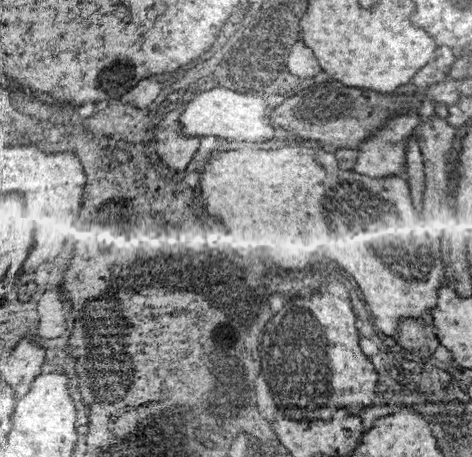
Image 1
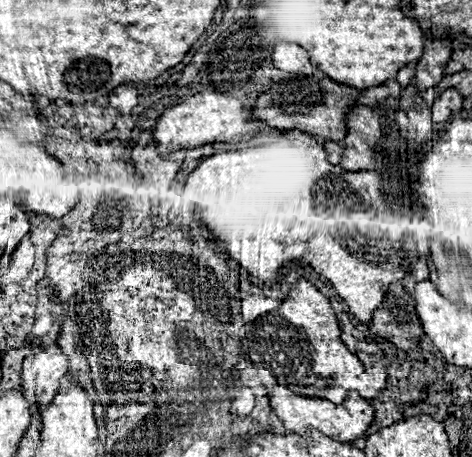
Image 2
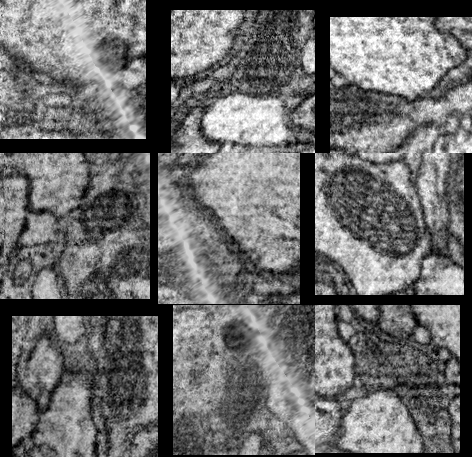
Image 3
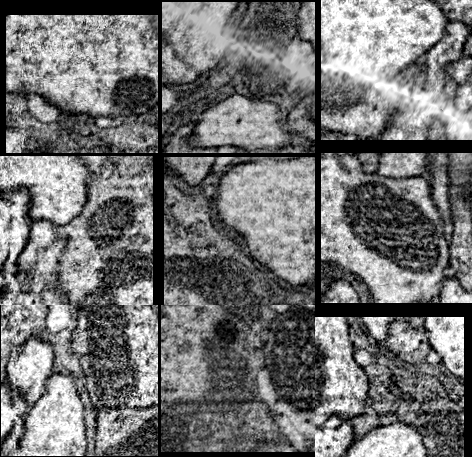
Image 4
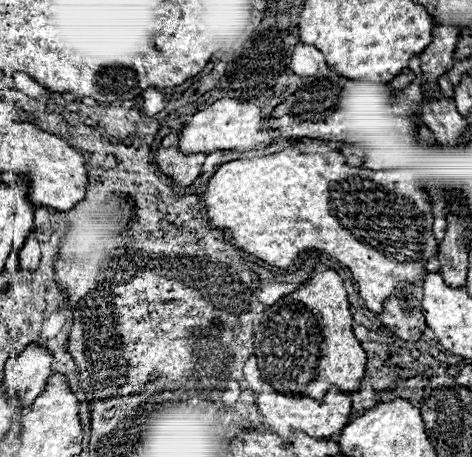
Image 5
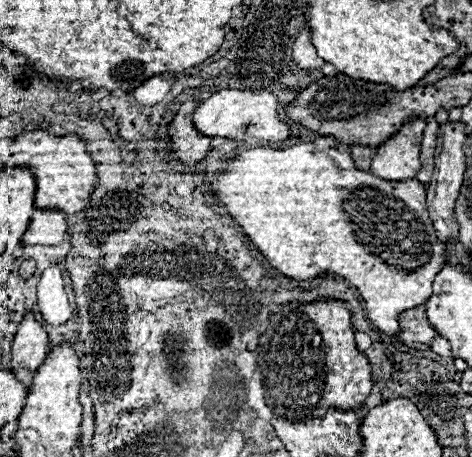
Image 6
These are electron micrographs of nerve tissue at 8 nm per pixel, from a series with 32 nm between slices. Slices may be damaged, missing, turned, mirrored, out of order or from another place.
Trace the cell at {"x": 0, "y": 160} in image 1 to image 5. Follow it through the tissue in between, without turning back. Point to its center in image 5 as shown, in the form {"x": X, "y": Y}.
{"x": 55, "y": 171}

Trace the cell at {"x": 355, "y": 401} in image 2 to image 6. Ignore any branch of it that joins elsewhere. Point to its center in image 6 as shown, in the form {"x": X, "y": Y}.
{"x": 337, "y": 434}

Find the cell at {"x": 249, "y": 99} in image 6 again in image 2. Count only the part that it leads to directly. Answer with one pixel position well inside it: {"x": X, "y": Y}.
{"x": 210, "y": 117}

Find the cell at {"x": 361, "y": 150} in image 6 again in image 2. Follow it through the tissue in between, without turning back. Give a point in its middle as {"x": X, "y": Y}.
{"x": 334, "y": 152}

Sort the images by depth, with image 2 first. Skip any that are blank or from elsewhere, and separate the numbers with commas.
2, 5, 4, 1, 3, 6

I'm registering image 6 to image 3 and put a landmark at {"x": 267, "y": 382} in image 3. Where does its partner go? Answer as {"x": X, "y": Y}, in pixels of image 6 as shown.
{"x": 246, "y": 380}

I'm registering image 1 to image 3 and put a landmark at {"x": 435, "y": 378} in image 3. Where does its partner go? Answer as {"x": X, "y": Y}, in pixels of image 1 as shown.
{"x": 458, "y": 395}

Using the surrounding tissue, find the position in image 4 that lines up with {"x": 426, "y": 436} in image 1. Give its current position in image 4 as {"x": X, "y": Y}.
{"x": 418, "y": 447}

